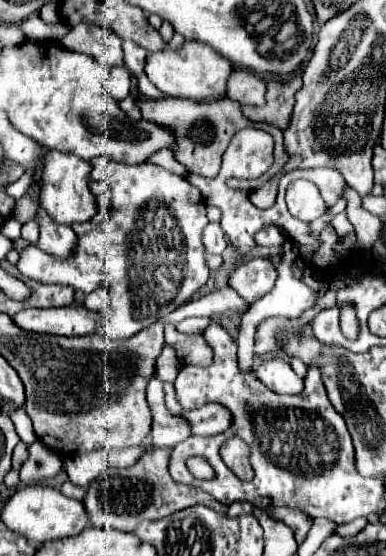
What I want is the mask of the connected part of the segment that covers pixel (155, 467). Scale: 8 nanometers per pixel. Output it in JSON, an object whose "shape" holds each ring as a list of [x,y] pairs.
{"shape":[[[145,444],[145,454],[131,468],[109,466],[95,482],[89,484],[87,496],[83,500],[91,524],[99,528],[111,526],[121,532],[131,532],[141,520],[165,518],[195,504],[205,504],[211,510],[226,516],[227,505],[219,504],[215,498],[211,498],[203,490],[197,490],[195,486],[175,482],[169,474],[169,460],[171,448],[155,448],[151,444]]]}

